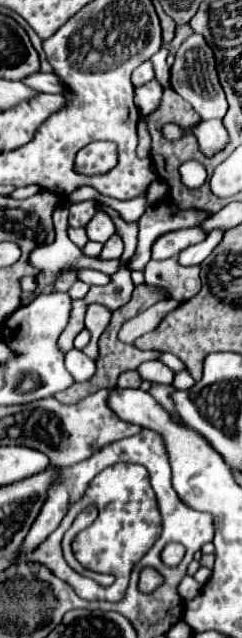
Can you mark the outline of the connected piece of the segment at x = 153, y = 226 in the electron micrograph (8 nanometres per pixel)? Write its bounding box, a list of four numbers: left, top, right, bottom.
[130,200,210,270]

